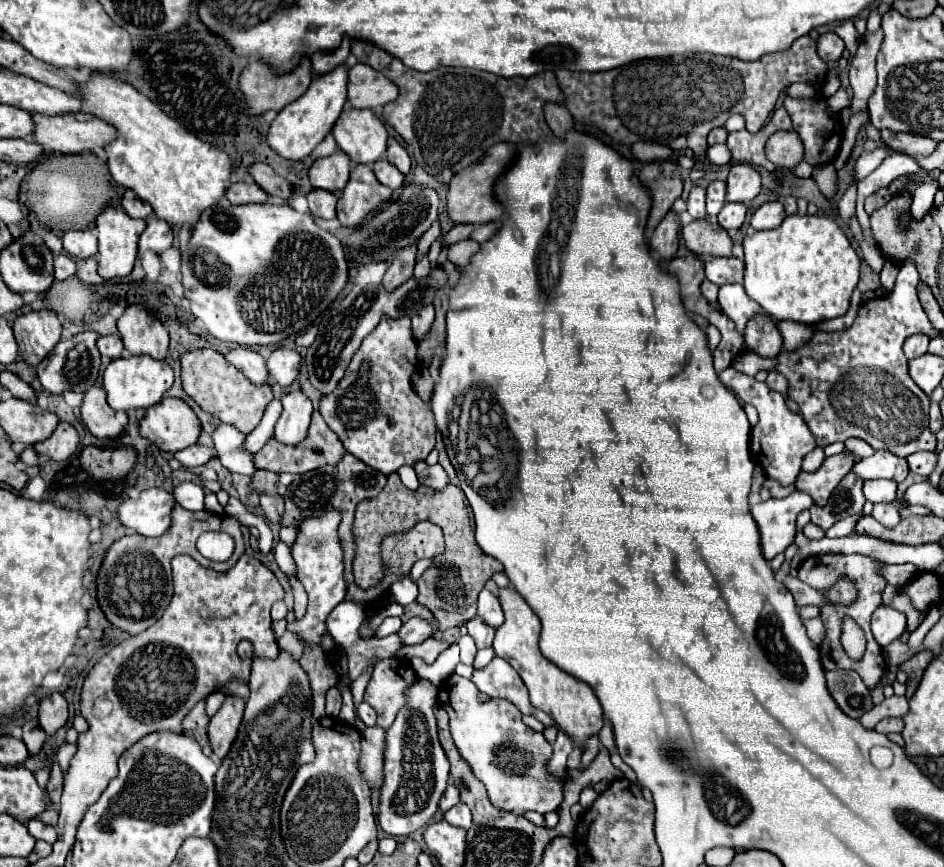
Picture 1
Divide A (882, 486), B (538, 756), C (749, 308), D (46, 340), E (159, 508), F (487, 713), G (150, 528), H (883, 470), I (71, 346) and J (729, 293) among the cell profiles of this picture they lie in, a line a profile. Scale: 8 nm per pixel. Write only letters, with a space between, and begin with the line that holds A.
A
B F
C J
D
E G
H
I

